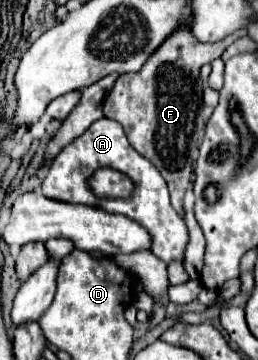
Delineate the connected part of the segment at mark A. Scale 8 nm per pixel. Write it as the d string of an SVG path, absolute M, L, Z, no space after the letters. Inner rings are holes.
M102 117L102 119L94 121L80 137L76 137L72 143L68 143L50 161L48 173L46 173L46 177L42 181L42 195L50 197L50 199L58 199L58 201L98 205L108 213L122 213L122 215L134 219L136 223L140 223L142 227L146 227L146 231L152 237L152 253L156 257L160 257L166 263L184 261L186 245L190 241L188 227L186 227L184 219L176 213L172 203L170 203L166 181L162 179L158 169L146 157L142 157L138 151L132 149L132 145L126 141L124 129L120 127L118 121L110 121L110 119ZM104 165L114 167L114 169L130 175L130 179L136 185L132 197L128 197L128 199L96 199L90 193L90 189L86 185L86 179L98 167L104 167Z

